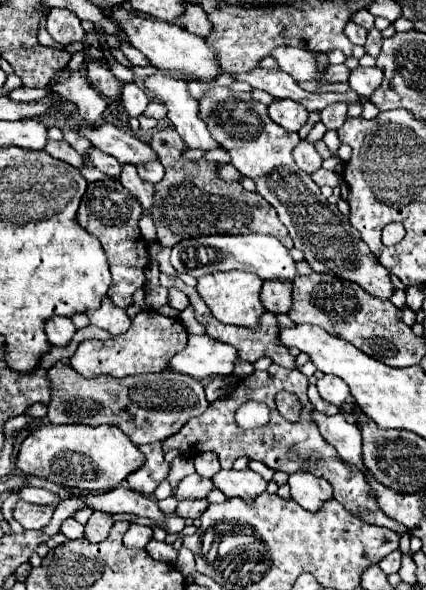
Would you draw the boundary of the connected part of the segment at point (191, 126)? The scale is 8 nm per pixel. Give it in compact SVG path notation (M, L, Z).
M153 74L145 78L145 88L167 106L167 118L189 148L211 150L217 142L207 134L207 126L197 116L199 104L189 94L185 80L175 80L165 74Z

